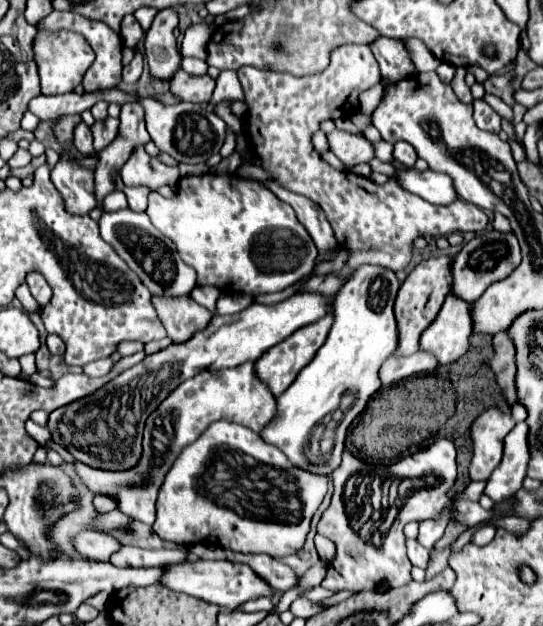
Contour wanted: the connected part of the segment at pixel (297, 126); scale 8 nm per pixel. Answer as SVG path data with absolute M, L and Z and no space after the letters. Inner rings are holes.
M358 45L338 47L332 51L328 69L308 77L294 77L290 73L274 73L254 67L242 67L238 77L250 115L246 123L248 139L252 139L254 151L262 159L264 169L268 169L286 189L320 203L334 229L334 237L342 247L352 251L348 267L370 263L400 271L410 263L412 243L420 235L438 237L456 231L476 233L486 229L488 215L472 203L456 199L450 205L438 207L408 193L394 179L376 187L370 179L332 169L314 151L310 139L320 129L320 121L346 117L348 111L356 111L358 95L380 81L380 69L370 49Z

